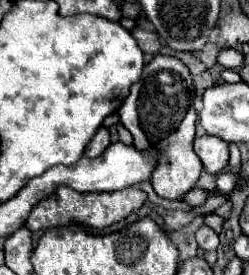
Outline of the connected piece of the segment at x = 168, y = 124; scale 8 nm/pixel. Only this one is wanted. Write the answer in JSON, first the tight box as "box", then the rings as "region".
{"box":[119,54,203,200],"region":[[[157,54],[141,74],[141,80],[131,86],[131,94],[119,108],[121,124],[133,134],[133,146],[137,150],[159,150],[157,167],[151,174],[153,190],[171,200],[179,200],[189,192],[197,178],[200,177],[203,165],[193,150],[197,112],[193,108],[195,88],[189,68],[175,56]]]}

